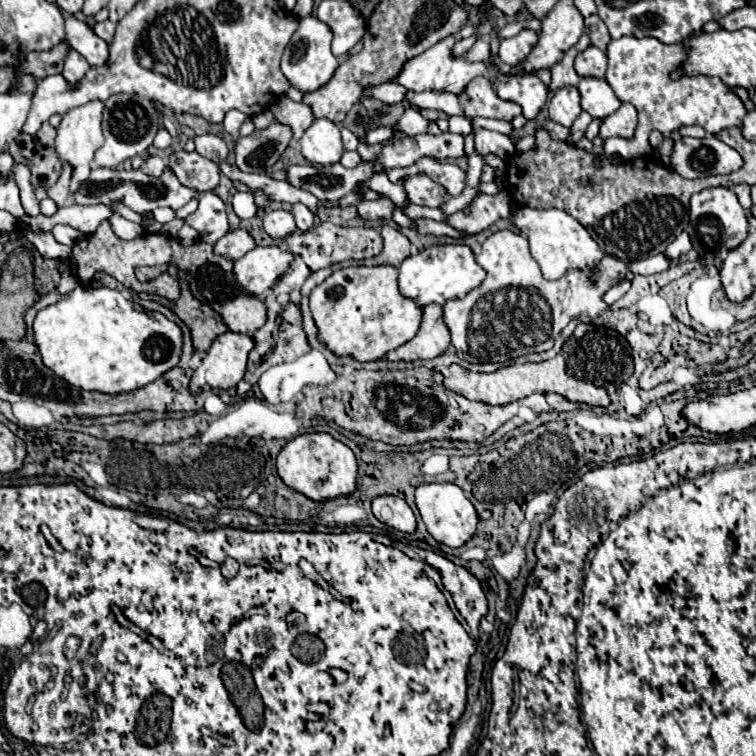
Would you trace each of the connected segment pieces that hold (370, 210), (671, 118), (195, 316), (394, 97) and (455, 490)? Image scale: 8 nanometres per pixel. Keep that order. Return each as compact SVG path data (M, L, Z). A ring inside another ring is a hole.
M381 196L379 200L373 200L373 202L363 200L357 204L357 212L365 220L379 220L379 218L389 220L393 210L395 210L395 204L387 196Z
M623 36L619 40L611 40L607 48L609 56L609 70L607 82L613 88L615 96L621 102L629 102L639 112L639 126L631 138L609 138L605 140L603 156L619 154L623 160L635 160L651 155L648 142L649 132L659 130L663 136L669 136L673 130L681 126L697 124L705 128L707 134L717 134L723 128L739 126L743 120L743 104L741 100L725 86L719 78L709 76L693 76L693 78L679 78L671 80L669 72L675 70L687 56L687 50L681 44L663 44L655 38L635 38Z
M181 281L181 294L177 302L169 302L168 300L148 293L141 293L141 299L155 300L163 305L169 306L189 328L191 328L191 336L193 336L193 344L197 352L205 352L209 350L211 342L219 336L227 332L227 326L223 324L223 320L219 320L219 314L213 308L207 308L207 304L195 300L195 296L191 296L191 290L187 281Z
M387 82L387 84L381 84L381 86L373 86L365 92L365 96L373 96L385 104L399 104L399 102L405 102L405 96L407 96L407 88L403 88L401 84L395 84L395 82Z
M451 482L421 484L421 486L415 488L415 504L419 508L419 514L425 522L425 526L427 526L427 532L437 542L451 546L451 548L459 548L475 534L475 526L477 526L477 520L479 520L477 512L457 484L451 484Z

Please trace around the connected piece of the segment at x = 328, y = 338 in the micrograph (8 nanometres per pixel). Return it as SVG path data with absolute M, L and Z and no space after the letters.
M347 266L335 270L311 292L311 312L319 328L319 338L339 356L347 354L361 362L379 360L387 352L407 344L417 332L423 308L407 300L397 288L399 270L381 266Z

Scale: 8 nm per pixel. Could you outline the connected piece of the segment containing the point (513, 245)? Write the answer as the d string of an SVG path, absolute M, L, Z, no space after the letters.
M511 230L491 234L483 242L477 264L487 272L481 286L459 300L447 300L443 306L451 342L457 348L457 356L467 362L509 362L523 354L551 350L555 334L573 318L581 314L599 316L607 310L607 304L601 300L603 292L615 286L627 272L621 260L605 256L591 272L573 268L567 276L549 282L541 276L541 268L529 252L527 238Z

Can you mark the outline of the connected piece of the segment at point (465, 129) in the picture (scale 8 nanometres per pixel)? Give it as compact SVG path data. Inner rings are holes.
M451 116L451 132L467 136L471 132L471 122L465 116Z

